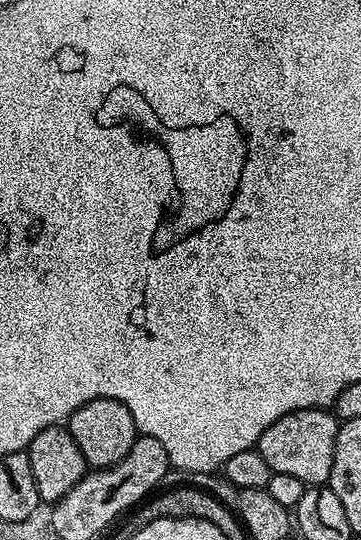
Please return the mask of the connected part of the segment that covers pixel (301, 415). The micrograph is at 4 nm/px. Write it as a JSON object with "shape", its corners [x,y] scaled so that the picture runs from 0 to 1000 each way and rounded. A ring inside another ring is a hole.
{"shape":[[[895,754],[825,757],[814,765],[792,765],[792,772],[770,772],[770,780],[726,802],[706,833],[726,839],[759,880],[792,876],[803,883],[825,883],[825,891],[848,898],[898,898],[925,861],[925,824],[939,800],[942,783],[917,759]]]}

